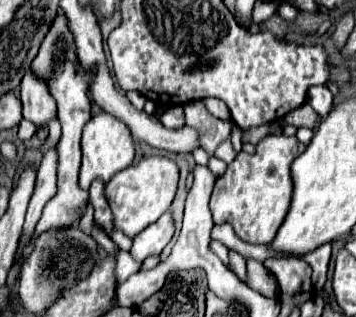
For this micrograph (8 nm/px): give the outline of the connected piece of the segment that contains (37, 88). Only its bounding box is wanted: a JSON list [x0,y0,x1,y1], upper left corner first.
[21,71,57,125]

